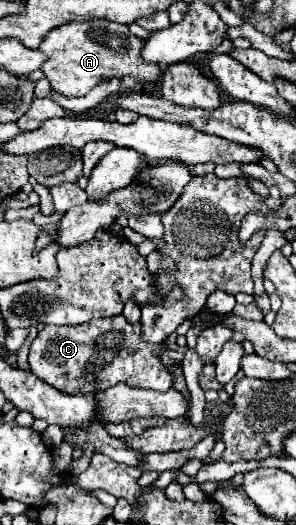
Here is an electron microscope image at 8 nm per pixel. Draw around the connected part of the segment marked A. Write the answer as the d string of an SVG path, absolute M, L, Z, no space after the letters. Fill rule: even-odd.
M88 20L88 22L70 22L56 32L48 34L48 40L40 44L40 50L48 56L48 60L42 64L42 70L46 78L50 80L50 86L64 94L64 96L86 96L96 84L102 80L132 76L138 82L152 82L156 84L160 80L160 66L146 62L140 56L142 50L140 38L130 34L128 26L110 22L110 20Z

